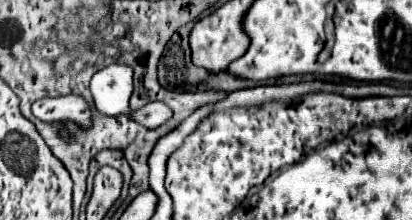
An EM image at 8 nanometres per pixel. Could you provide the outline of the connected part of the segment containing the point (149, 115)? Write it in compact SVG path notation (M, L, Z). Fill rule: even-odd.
M150 103L150 105L144 105L142 109L134 111L132 117L148 129L156 129L172 117L172 111L164 103Z

